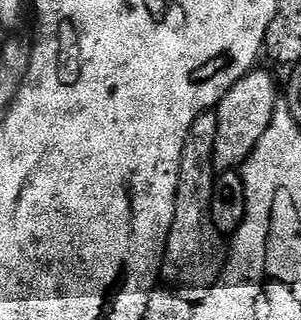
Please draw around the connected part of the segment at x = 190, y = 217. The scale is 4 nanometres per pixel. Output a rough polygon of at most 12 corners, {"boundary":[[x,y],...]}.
{"boundary":[[217,118],[189,126],[161,276],[208,292],[229,255],[209,202]]}

